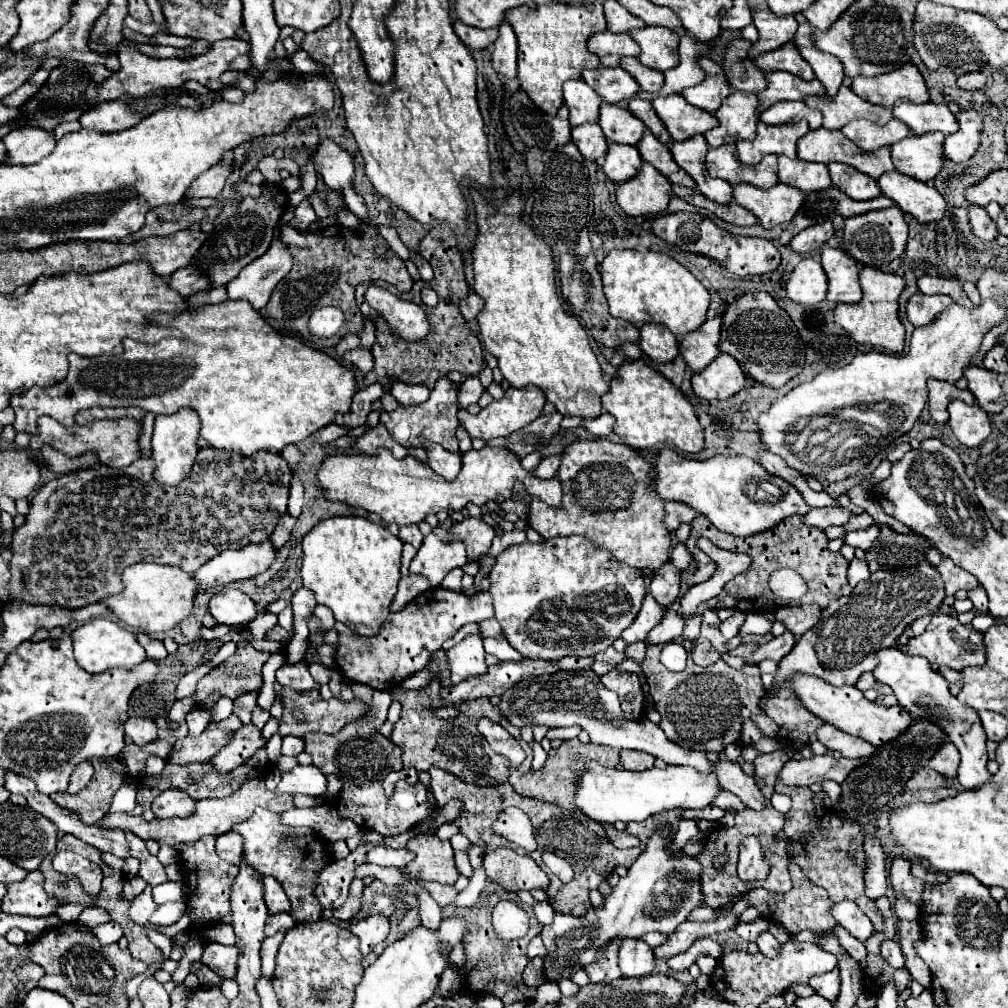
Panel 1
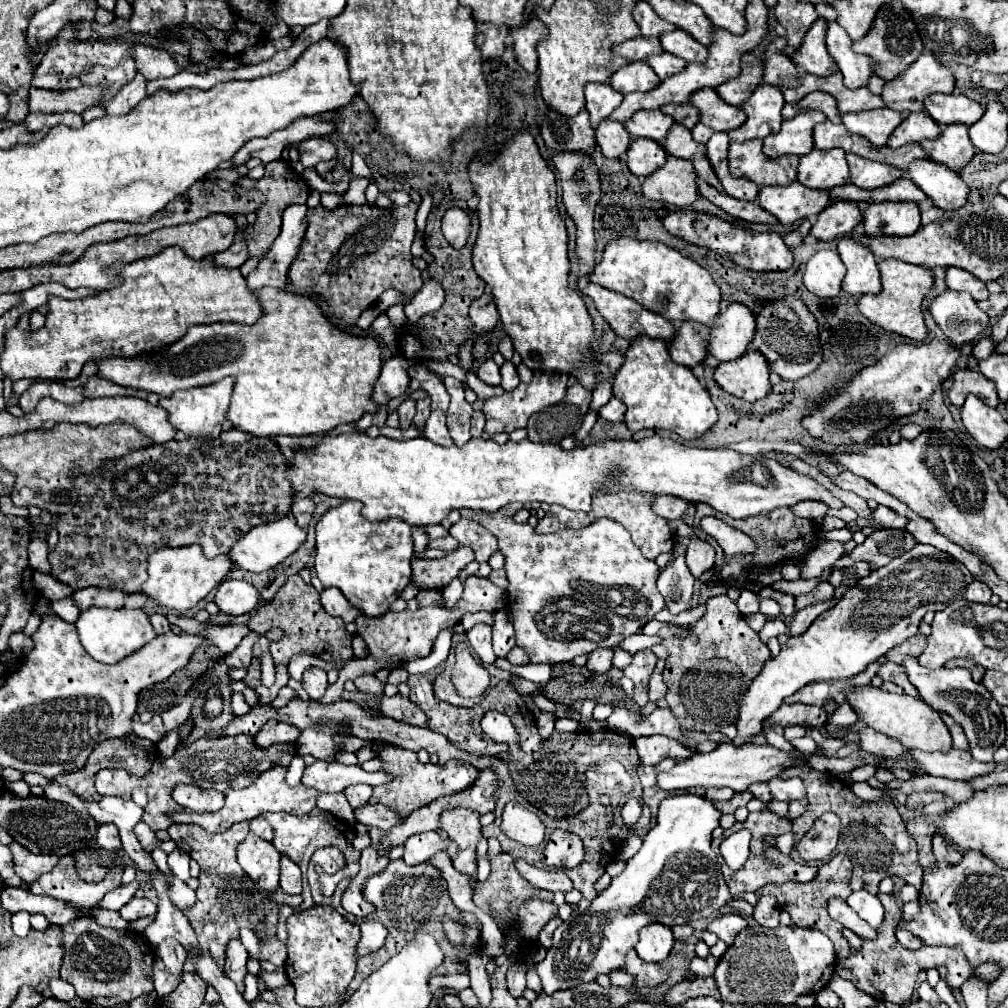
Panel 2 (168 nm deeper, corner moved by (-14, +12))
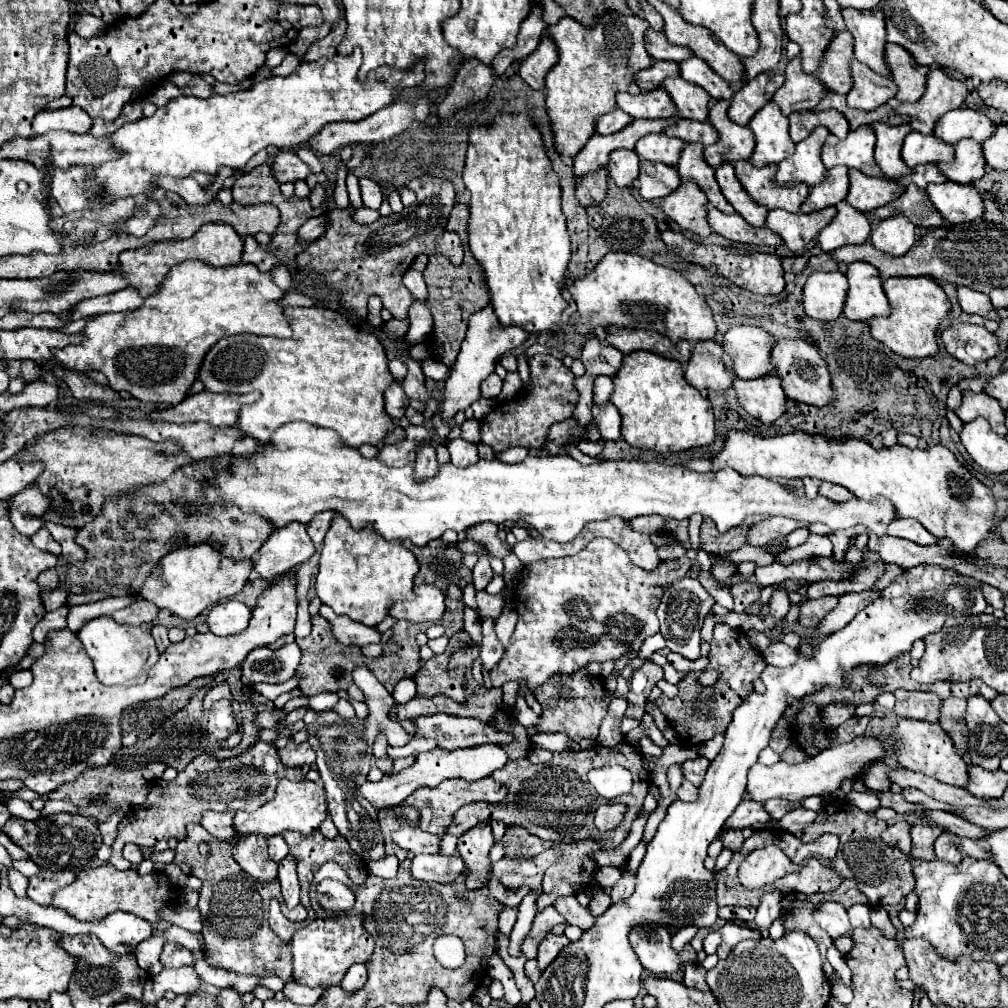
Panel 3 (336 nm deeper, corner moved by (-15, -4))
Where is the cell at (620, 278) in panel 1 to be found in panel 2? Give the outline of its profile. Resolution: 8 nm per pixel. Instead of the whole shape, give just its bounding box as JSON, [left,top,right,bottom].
[589,238,721,324]

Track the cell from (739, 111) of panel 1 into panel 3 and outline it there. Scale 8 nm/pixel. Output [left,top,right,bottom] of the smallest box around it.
[748,104,796,168]

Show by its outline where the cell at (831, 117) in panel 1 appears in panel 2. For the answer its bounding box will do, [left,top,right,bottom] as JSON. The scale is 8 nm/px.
[841,108,909,146]

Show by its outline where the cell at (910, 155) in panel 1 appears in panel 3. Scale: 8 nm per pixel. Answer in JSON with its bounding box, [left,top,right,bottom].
[938,138,986,184]

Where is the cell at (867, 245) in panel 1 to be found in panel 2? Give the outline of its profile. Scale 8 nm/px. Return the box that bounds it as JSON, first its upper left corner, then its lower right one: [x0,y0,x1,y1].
[863,202,921,236]

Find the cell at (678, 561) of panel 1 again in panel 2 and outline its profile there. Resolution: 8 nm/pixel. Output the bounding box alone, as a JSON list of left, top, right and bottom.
[687,536,715,586]

